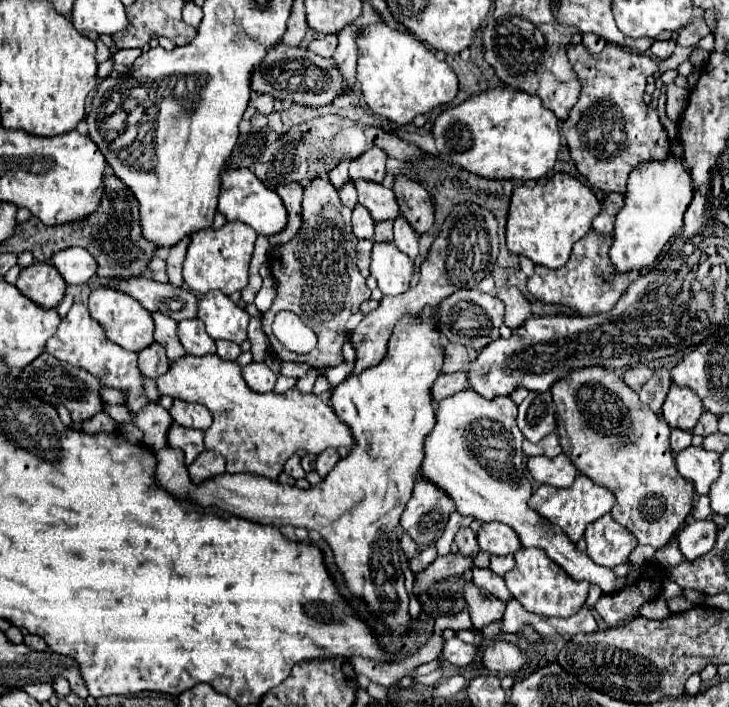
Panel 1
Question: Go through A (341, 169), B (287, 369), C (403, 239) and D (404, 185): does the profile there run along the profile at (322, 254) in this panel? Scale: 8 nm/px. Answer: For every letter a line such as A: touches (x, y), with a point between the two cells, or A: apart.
A: touches (331, 182)
B: touches (297, 362)
C: apart
D: apart

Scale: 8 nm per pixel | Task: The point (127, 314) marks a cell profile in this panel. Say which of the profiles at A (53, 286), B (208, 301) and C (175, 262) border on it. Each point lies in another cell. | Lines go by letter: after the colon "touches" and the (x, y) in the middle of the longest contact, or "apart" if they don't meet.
A: apart
B: apart
C: apart

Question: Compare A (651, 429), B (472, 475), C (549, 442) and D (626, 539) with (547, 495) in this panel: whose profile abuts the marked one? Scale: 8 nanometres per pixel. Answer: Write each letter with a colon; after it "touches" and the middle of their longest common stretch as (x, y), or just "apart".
A: touches (601, 486)
B: touches (549, 520)
C: apart
D: touches (593, 520)

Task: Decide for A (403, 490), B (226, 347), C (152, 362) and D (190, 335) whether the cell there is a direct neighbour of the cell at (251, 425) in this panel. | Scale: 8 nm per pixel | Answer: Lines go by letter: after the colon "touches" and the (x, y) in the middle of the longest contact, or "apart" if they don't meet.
A: touches (345, 424)
B: touches (223, 359)
C: touches (164, 373)
D: touches (200, 355)

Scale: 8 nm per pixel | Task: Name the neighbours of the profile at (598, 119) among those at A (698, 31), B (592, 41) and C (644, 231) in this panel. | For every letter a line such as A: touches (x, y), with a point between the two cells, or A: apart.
A: touches (685, 46)
B: touches (591, 51)
C: touches (640, 164)

